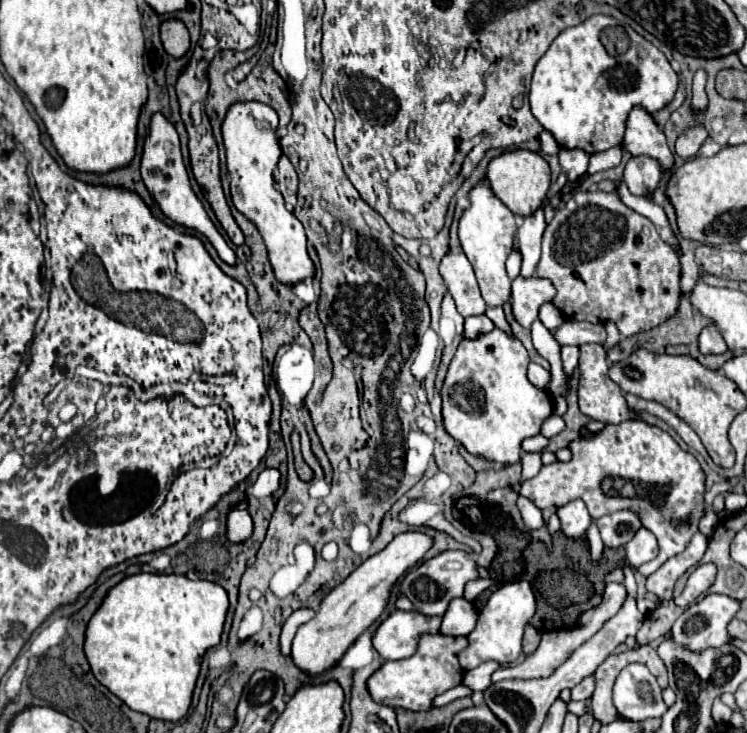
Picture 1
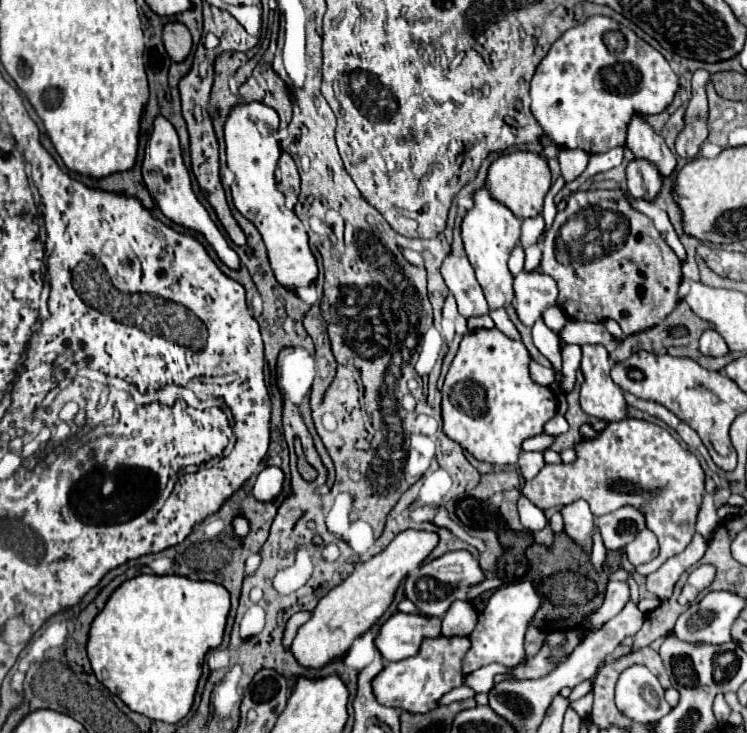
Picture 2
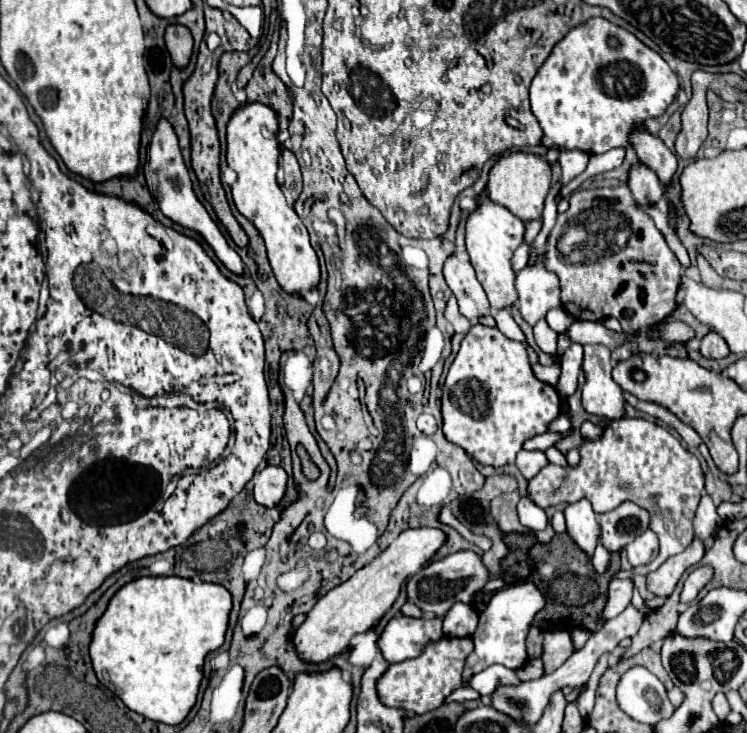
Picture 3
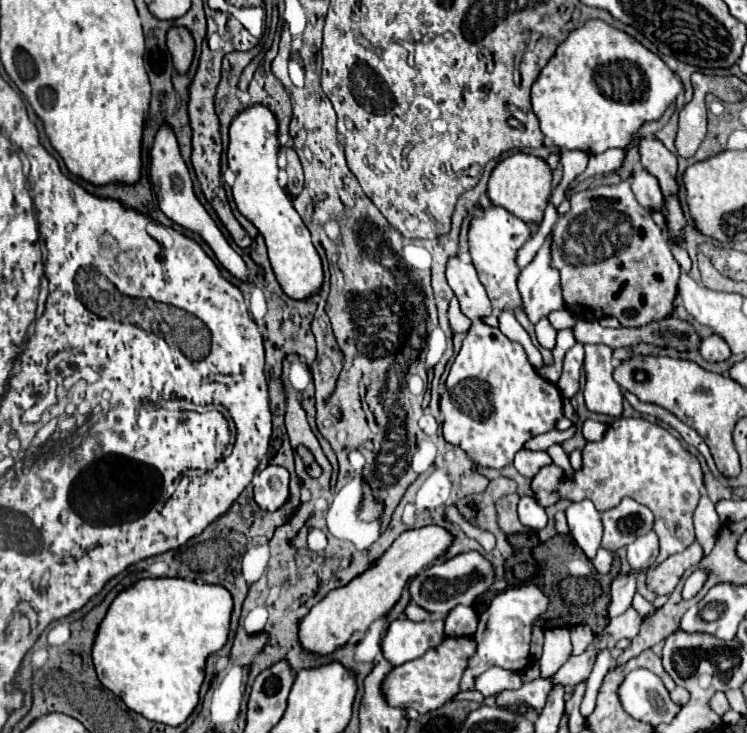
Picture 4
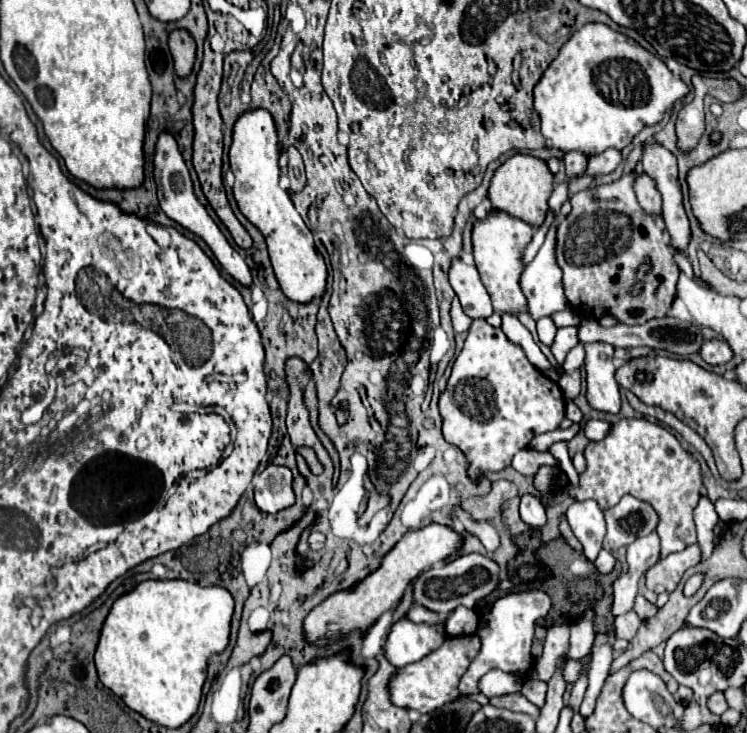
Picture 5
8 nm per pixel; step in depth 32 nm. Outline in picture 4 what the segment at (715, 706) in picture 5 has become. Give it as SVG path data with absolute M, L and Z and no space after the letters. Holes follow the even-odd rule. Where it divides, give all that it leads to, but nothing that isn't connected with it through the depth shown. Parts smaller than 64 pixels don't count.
M716 692L716 696L712 696L710 708L712 708L718 716L722 716L722 714L730 708L730 706L728 706L728 700L726 700L726 696L724 696L724 692Z

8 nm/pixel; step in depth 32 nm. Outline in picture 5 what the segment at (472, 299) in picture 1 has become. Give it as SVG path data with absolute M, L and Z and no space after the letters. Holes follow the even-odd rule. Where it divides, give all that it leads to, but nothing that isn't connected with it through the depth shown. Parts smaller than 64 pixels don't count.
M466 236L466 248L462 252L462 258L456 258L450 266L450 284L460 298L464 312L470 318L488 318L494 312L490 296L480 280L480 274L468 250L468 236Z

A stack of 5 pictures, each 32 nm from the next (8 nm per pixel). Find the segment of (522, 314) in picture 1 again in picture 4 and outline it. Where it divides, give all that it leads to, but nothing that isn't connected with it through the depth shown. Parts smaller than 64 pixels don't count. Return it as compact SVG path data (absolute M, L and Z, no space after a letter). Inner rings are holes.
M548 234L544 246L536 258L520 272L518 290L524 300L524 312L536 324L540 318L554 310L564 310L564 298L560 288L560 272L552 268L552 234Z

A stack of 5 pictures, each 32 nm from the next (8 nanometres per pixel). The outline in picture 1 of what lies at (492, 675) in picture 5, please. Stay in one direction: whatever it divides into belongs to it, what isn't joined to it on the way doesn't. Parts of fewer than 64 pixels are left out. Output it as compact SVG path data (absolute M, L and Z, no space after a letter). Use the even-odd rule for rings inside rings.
M484 662L484 664L480 664L478 668L468 670L468 672L464 674L464 684L466 684L468 688L472 688L472 690L484 692L484 690L492 684L492 674L494 674L498 668L500 668L498 662Z

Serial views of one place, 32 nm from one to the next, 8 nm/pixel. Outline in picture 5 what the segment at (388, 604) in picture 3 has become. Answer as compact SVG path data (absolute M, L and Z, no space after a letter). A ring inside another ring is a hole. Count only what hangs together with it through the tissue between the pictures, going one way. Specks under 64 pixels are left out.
M430 524L420 530L408 532L394 550L384 558L382 566L372 572L364 582L352 586L350 590L336 592L322 604L318 604L304 620L304 634L306 640L312 644L320 638L328 640L340 640L350 630L366 630L372 622L376 622L384 612L388 612L402 596L408 584L420 576L420 572L432 568L436 562L444 562L452 554L460 552L464 548L464 538L452 530L450 526L442 524Z

